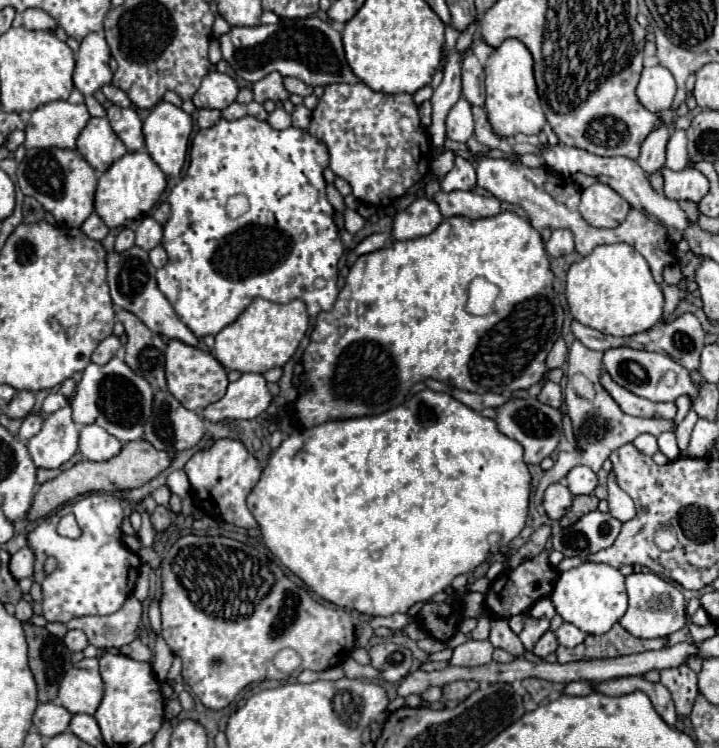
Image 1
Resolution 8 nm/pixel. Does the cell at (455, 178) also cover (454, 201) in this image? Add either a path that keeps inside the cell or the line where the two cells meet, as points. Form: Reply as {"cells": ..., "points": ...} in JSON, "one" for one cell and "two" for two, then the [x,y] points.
{"cells":"two","points":[[441,191],[446,193],[454,192],[457,190],[473,191]]}

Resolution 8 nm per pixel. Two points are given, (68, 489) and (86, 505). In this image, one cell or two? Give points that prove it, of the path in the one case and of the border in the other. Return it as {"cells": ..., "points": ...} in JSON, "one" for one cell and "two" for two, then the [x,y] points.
{"cells":"two","points":[[37,522],[47,517],[50,513],[59,510],[62,505],[74,501],[74,499],[82,495],[101,493],[102,491],[104,493],[114,493]]}

